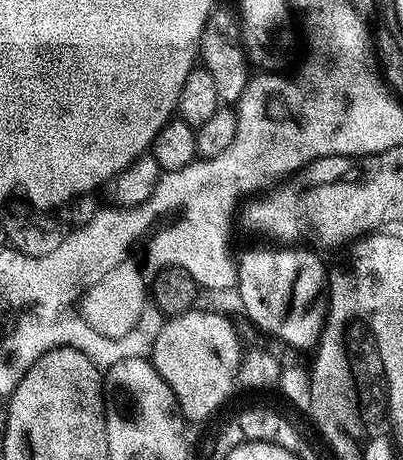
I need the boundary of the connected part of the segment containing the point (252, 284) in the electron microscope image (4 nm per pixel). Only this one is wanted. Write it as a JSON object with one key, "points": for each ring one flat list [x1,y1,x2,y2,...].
{"points":[[276,246,280,248,248,248,239,253,236,266,236,287,242,298,243,315,252,319,256,328,268,336,277,336,292,348,315,349,320,341,326,315,326,264,308,246]]}

